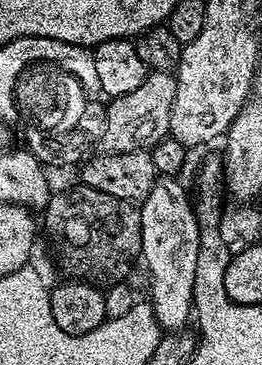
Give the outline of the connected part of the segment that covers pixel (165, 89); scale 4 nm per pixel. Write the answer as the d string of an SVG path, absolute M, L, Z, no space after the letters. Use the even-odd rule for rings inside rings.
M148 71L145 81L141 81L141 85L133 89L133 93L114 96L106 104L103 132L98 146L104 152L113 153L145 151L168 138L171 134L169 117L173 109L173 97L177 97L175 75L169 71Z

